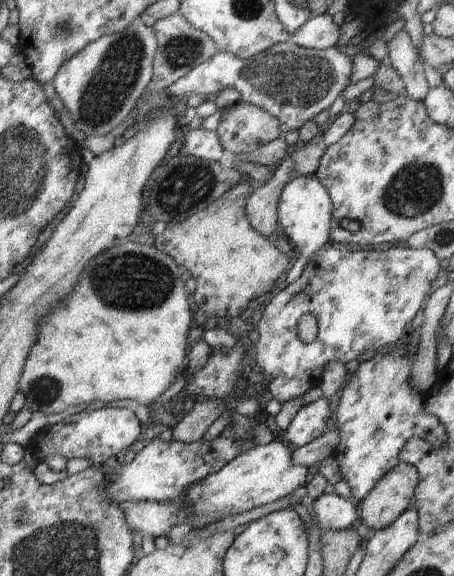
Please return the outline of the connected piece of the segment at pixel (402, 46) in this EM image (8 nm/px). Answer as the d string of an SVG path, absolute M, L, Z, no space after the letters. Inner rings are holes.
M405 30L397 32L388 42L388 62L401 77L406 95L415 101L424 101L430 85L424 63Z

